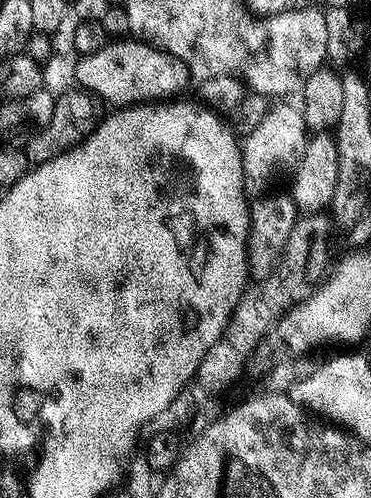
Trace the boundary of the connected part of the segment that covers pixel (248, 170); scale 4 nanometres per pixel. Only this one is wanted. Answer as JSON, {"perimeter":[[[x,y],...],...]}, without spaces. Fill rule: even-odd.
{"perimeter":[[[281,100],[270,105],[267,116],[255,124],[255,132],[244,135],[241,142],[241,159],[243,160],[243,176],[246,187],[253,186],[257,192],[265,192],[269,185],[276,180],[280,174],[296,171],[298,163],[305,154],[305,143],[307,131],[303,112],[300,105],[292,101]]]}

